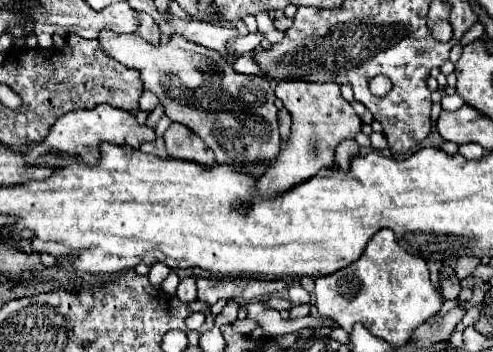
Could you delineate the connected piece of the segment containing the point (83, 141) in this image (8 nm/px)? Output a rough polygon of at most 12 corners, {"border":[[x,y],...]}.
{"border":[[109,104],[61,116],[43,142],[23,152],[97,160],[103,140],[139,148],[155,132]]}

